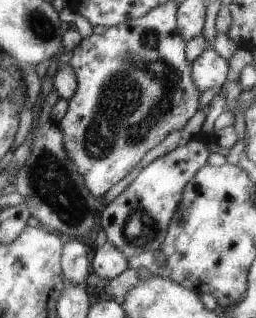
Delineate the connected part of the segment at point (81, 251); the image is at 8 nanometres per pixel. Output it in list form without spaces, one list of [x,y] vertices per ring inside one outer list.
[[[71,239],[64,244],[61,256],[61,266],[64,282],[81,285],[85,278],[92,273],[91,260],[89,260],[89,241]]]

